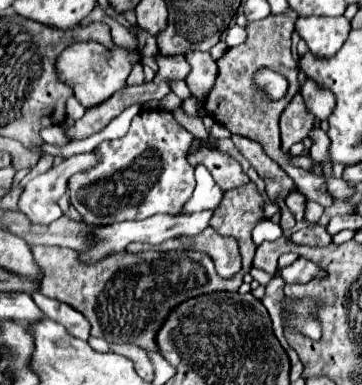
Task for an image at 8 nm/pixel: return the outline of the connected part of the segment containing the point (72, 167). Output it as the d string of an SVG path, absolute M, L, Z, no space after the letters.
M86 153L86 155L76 155L60 165L54 165L46 173L38 175L32 179L24 193L18 199L18 211L22 211L32 223L42 223L48 225L62 217L62 209L58 207L60 195L66 191L66 183L70 175L94 167L94 161L98 161L98 155Z

